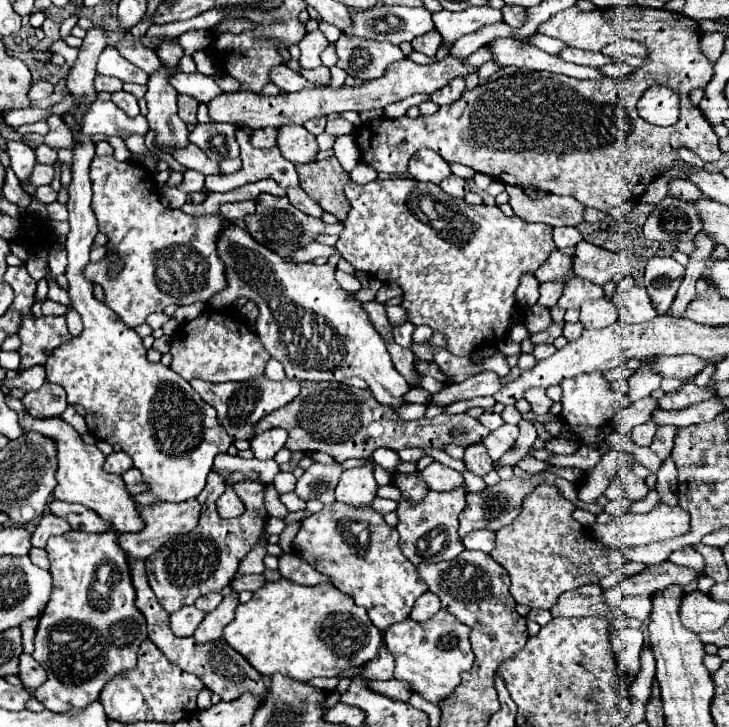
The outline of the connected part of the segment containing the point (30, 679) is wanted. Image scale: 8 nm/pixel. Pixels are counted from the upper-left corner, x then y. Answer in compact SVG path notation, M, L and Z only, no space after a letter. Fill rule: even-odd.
M21 654L19 658L21 658L21 662L19 662L19 670L21 670L21 672L19 672L19 678L21 678L21 682L23 682L25 686L29 686L31 690L39 688L39 684L45 682L47 672L41 668L39 662L33 660L31 654Z

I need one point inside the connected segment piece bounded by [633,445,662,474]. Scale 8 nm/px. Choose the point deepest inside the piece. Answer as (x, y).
(645, 455)

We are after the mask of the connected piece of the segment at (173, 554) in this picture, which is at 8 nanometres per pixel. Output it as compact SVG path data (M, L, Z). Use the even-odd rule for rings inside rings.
M211 472L211 476L207 476L207 486L197 496L197 502L201 504L201 518L199 518L199 524L193 530L193 534L185 534L175 540L169 540L169 544L159 548L155 554L151 554L145 560L149 586L155 592L159 604L171 614L173 634L181 636L181 638L193 636L195 628L203 620L203 612L195 610L195 606L185 606L185 604L193 604L197 598L201 598L209 592L223 592L225 588L229 588L231 580L237 574L239 562L251 552L251 548L257 544L257 540L265 528L267 510L263 504L263 484L251 482L251 480L233 484L235 494L245 504L245 512L241 516L229 518L229 520L221 518L215 508L215 502L225 492L225 488L227 488L227 482L223 480L223 476Z

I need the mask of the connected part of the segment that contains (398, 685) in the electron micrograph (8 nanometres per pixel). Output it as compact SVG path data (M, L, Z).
M367 680L365 682L369 690L379 692L391 700L399 700L399 702L409 702L411 698L411 688L407 688L407 684L403 684L403 680L387 680L387 682L379 682L379 680Z

